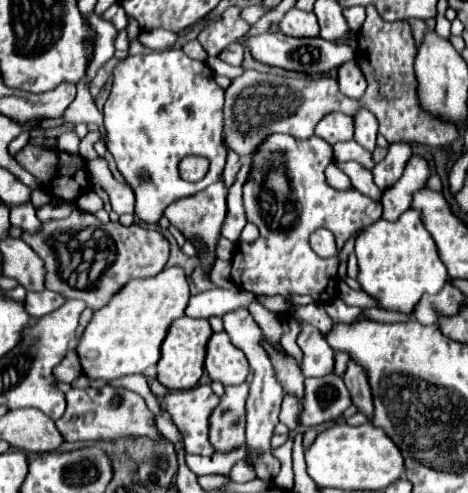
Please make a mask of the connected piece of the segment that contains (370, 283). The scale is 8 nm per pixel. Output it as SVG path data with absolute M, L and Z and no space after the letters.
M407 209L397 223L379 219L377 223L365 227L365 233L355 241L355 255L359 265L359 287L385 311L413 315L413 309L421 301L421 297L425 293L439 293L449 279L443 261L437 257L433 239L429 237L429 233L425 233L425 227L421 225L417 213L413 213L413 209Z

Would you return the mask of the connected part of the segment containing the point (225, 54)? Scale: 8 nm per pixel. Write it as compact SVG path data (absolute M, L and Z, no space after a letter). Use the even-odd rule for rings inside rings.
M233 43L233 45L229 45L229 49L219 53L219 59L229 63L229 65L241 65L241 61L243 61L243 47L239 43Z

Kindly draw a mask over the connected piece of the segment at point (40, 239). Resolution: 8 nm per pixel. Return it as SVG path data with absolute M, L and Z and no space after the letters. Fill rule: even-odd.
M73 209L67 219L53 221L53 223L43 223L39 233L27 233L23 231L21 239L45 261L45 287L53 289L57 293L65 293L69 299L83 299L87 307L91 309L101 309L109 303L109 299L125 287L131 279L139 277L155 277L161 273L169 259L169 241L159 233L159 231L149 231L139 225L129 225L123 227L121 223L107 223L103 225L93 213Z

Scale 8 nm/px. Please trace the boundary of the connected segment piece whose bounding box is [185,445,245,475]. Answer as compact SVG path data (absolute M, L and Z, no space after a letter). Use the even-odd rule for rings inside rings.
M245 445L237 449L237 453L229 453L229 457L221 457L221 453L213 453L209 457L187 455L187 465L195 475L229 475L231 467L245 457Z

